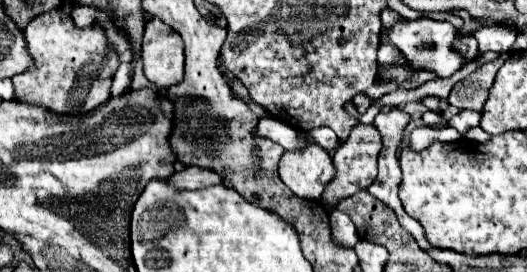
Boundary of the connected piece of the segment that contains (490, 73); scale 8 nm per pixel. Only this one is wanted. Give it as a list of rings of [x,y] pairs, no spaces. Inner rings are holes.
[[[500,54],[496,60],[480,64],[468,78],[454,84],[454,88],[448,96],[450,106],[456,106],[460,110],[468,108],[468,110],[480,112],[486,98],[488,98],[488,90],[494,84],[494,76],[498,72],[498,66],[504,64],[504,58],[508,58],[508,54]]]

